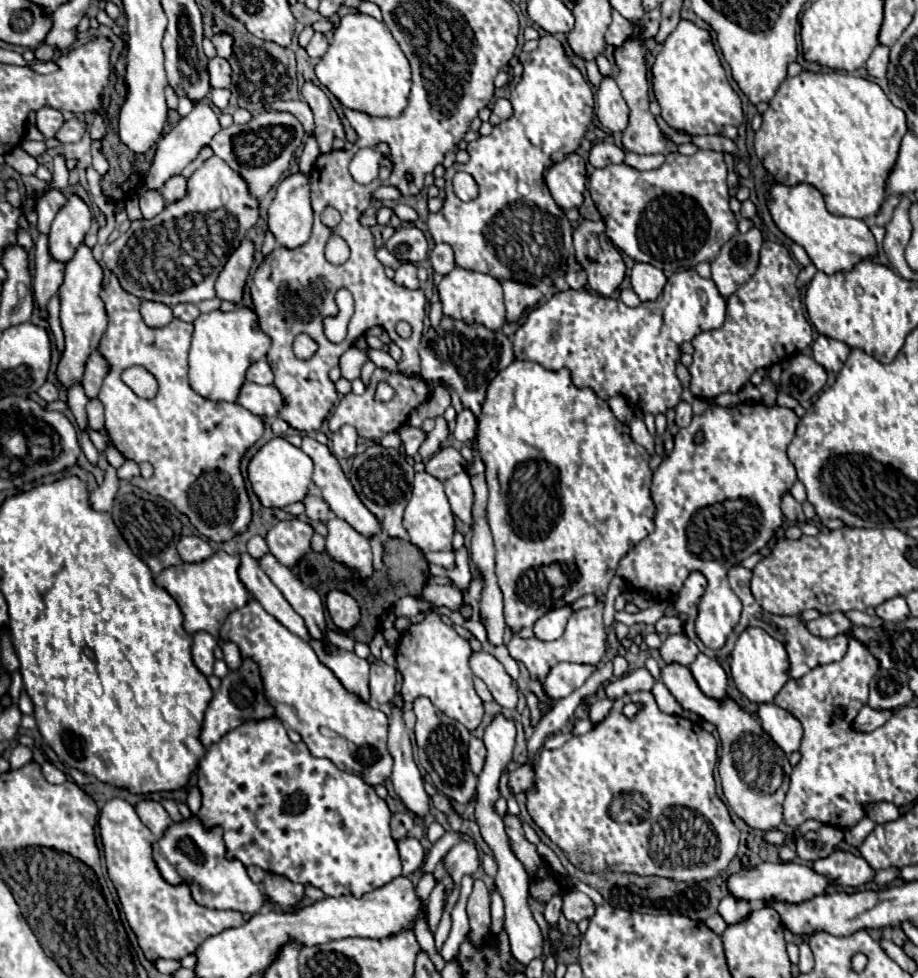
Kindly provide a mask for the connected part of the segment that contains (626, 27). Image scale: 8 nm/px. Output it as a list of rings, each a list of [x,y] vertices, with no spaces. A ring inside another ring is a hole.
[[[612,10],[612,24],[608,26],[606,42],[612,46],[620,46],[630,36],[632,36],[632,24],[626,18],[622,18],[616,10]]]

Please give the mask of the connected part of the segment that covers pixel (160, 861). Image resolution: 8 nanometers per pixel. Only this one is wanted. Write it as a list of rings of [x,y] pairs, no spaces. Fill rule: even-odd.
[[[198,818],[172,824],[166,830],[164,838],[154,844],[154,860],[160,874],[170,884],[190,884],[194,900],[202,906],[218,910],[236,910],[242,914],[256,914],[264,906],[272,906],[268,904],[268,900],[264,900],[264,892],[260,890],[260,886],[250,880],[246,868],[238,860],[226,860],[222,830],[218,826],[206,830]],[[186,838],[192,842],[192,852],[186,852],[182,848],[182,842]]]

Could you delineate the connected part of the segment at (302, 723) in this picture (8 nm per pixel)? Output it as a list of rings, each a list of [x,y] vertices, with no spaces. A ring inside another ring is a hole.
[[[250,600],[244,608],[238,608],[236,612],[228,614],[228,620],[224,622],[224,626],[220,630],[220,638],[236,642],[242,656],[248,656],[258,662],[260,674],[264,680],[266,700],[276,708],[276,716],[288,728],[296,730],[302,736],[302,740],[308,746],[308,750],[312,752],[312,756],[332,760],[340,770],[352,772],[352,774],[364,778],[364,782],[370,786],[384,784],[390,778],[392,756],[390,756],[388,744],[386,744],[388,722],[390,722],[388,716],[382,710],[372,708],[370,704],[364,704],[364,700],[360,700],[360,696],[352,696],[352,692],[348,692],[340,684],[340,680],[336,680],[336,674],[320,662],[314,648],[306,640],[300,640],[296,634],[288,632],[288,628],[284,628],[274,616],[270,616],[256,600]],[[246,616],[250,616],[250,620],[252,620],[250,626],[244,624]]]

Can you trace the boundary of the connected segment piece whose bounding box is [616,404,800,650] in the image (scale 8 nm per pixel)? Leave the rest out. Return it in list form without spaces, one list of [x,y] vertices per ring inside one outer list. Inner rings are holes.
[[[710,404],[702,416],[694,416],[688,428],[682,428],[674,436],[672,454],[654,470],[654,480],[650,486],[652,502],[656,504],[654,526],[656,530],[640,540],[622,560],[616,570],[634,590],[648,592],[654,600],[666,600],[678,594],[682,582],[690,572],[700,570],[707,580],[707,588],[701,598],[695,630],[698,638],[708,648],[722,648],[726,644],[728,634],[740,620],[742,604],[738,596],[728,586],[728,570],[744,560],[744,556],[752,556],[762,550],[776,530],[782,526],[784,516],[780,510],[780,500],[790,492],[796,482],[796,470],[786,456],[786,446],[790,444],[798,416],[794,410],[772,404],[736,404],[734,408],[722,408],[718,404]],[[696,430],[704,430],[704,444],[694,444]]]

